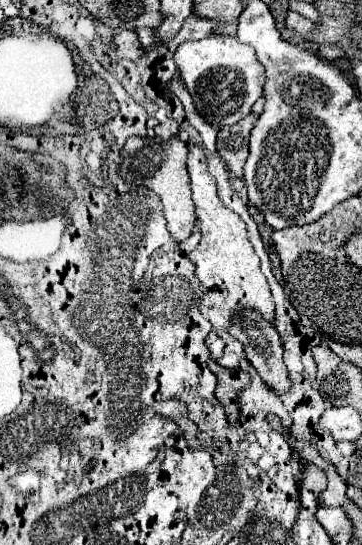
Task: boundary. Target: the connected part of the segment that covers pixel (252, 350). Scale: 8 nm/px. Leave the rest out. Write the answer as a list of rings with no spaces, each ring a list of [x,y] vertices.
[[[245,310],[239,318],[235,318],[235,322],[229,328],[229,334],[239,340],[247,352],[247,360],[251,362],[251,366],[257,370],[257,374],[261,376],[261,380],[275,392],[283,394],[289,392],[293,382],[289,378],[289,372],[283,364],[283,344],[279,340],[279,334],[275,330],[275,326],[271,322],[267,322],[265,318],[261,318],[257,312],[253,310]]]

